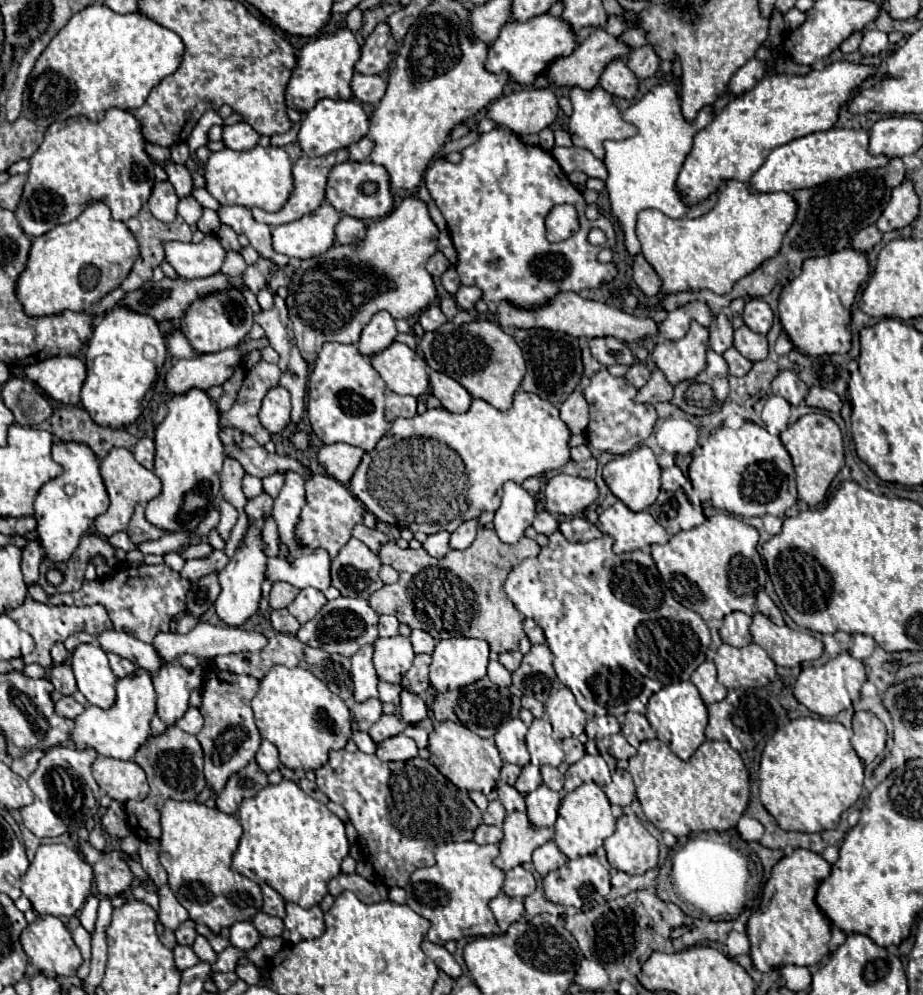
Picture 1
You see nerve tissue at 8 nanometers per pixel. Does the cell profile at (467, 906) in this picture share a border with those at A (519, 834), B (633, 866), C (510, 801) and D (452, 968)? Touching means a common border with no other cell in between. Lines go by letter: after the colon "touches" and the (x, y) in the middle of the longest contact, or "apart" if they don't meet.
A: touches (495, 858)
B: apart
C: apart
D: touches (433, 942)

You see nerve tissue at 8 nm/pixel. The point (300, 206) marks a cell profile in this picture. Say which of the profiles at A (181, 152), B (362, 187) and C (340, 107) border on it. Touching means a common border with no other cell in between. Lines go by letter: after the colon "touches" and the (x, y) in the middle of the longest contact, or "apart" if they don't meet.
A: apart
B: touches (328, 175)
C: touches (323, 155)

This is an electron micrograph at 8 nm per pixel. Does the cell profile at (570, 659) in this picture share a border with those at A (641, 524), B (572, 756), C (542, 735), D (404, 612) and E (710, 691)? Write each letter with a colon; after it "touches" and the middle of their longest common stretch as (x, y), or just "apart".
A: touches (626, 551)
B: apart
C: apart
D: touches (505, 580)
E: touches (696, 667)

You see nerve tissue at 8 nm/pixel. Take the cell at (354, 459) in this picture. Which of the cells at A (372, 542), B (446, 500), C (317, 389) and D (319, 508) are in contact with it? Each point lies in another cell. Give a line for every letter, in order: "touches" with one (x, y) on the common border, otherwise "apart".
A: apart
B: touches (355, 468)
C: touches (344, 443)
D: touches (335, 479)

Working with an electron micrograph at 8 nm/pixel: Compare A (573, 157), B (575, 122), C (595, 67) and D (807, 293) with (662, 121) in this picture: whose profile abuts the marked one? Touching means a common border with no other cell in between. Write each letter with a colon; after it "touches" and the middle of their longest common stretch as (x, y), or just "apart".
A: touches (605, 169)
B: touches (620, 139)
C: apart
D: apart

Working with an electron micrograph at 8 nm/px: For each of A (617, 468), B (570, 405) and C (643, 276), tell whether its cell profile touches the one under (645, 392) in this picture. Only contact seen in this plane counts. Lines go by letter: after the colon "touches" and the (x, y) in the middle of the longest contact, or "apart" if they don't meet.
A: apart
B: apart
C: apart

